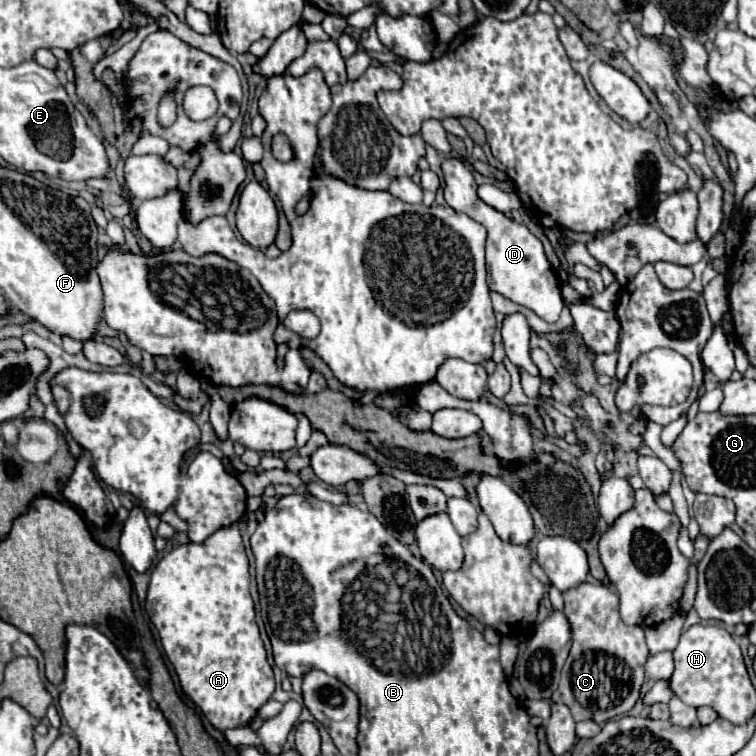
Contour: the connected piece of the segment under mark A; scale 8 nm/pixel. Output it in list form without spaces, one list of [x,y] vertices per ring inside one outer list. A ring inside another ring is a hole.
[[[236,523],[216,531],[200,545],[188,543],[170,549],[152,569],[146,613],[160,633],[164,651],[178,673],[184,693],[202,709],[216,729],[226,731],[246,725],[274,693],[274,673],[266,661],[266,649],[254,619],[248,557]]]

